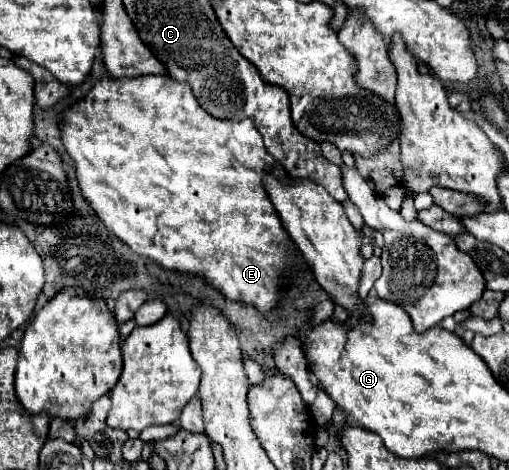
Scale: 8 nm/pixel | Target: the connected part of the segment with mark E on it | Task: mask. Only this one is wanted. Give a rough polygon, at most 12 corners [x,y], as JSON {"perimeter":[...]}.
{"perimeter":[[169,76],[61,112],[133,252],[265,316],[293,244],[253,120]]}

